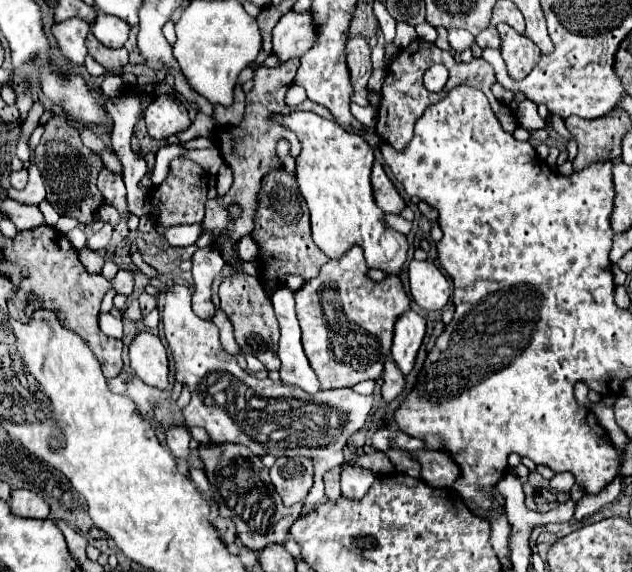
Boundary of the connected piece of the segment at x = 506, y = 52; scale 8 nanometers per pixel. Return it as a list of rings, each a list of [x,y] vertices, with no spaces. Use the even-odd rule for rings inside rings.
[[[499,24],[497,26],[499,34],[501,34],[501,56],[507,64],[507,72],[511,78],[515,80],[523,80],[539,62],[541,52],[537,46],[533,46],[533,42],[521,34],[517,34],[511,26],[507,24]]]

